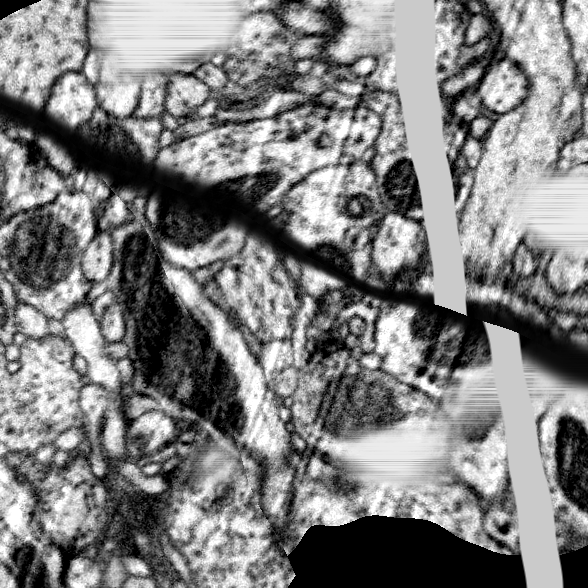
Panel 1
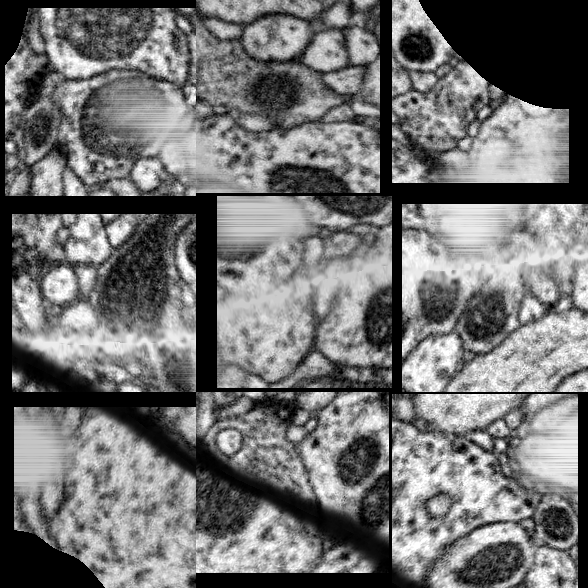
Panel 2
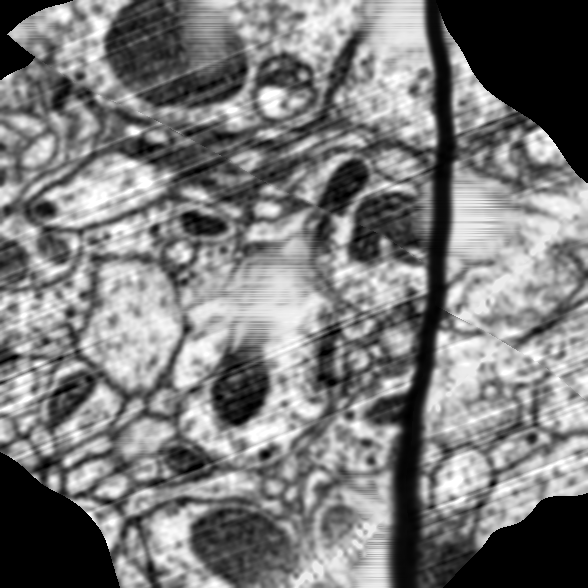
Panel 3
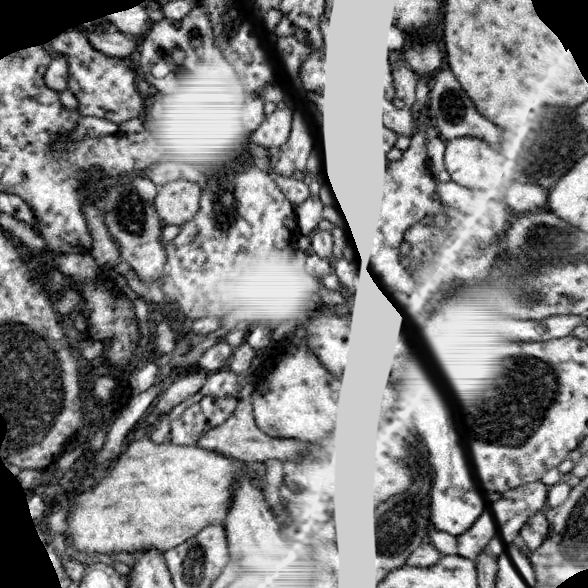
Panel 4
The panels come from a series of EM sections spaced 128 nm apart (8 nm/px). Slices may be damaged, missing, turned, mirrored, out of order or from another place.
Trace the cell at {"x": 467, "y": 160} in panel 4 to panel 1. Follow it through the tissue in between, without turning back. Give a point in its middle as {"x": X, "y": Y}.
{"x": 72, "y": 103}

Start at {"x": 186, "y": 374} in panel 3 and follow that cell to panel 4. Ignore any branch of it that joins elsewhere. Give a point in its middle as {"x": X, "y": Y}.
{"x": 297, "y": 401}

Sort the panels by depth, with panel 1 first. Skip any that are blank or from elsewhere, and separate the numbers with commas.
1, 2, 3, 4

